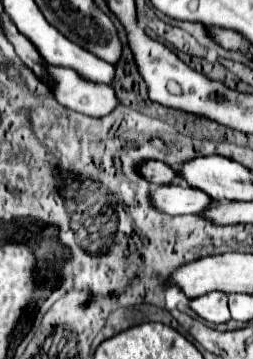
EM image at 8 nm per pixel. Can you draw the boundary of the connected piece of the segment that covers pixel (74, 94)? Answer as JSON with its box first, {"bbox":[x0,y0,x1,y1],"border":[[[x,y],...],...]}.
{"bbox":[47,66,119,118],"border":[[[47,66],[47,70],[51,78],[55,80],[51,92],[65,108],[101,118],[109,114],[109,110],[119,106],[115,90],[111,86],[87,82],[77,72],[67,70],[67,68]]]}

